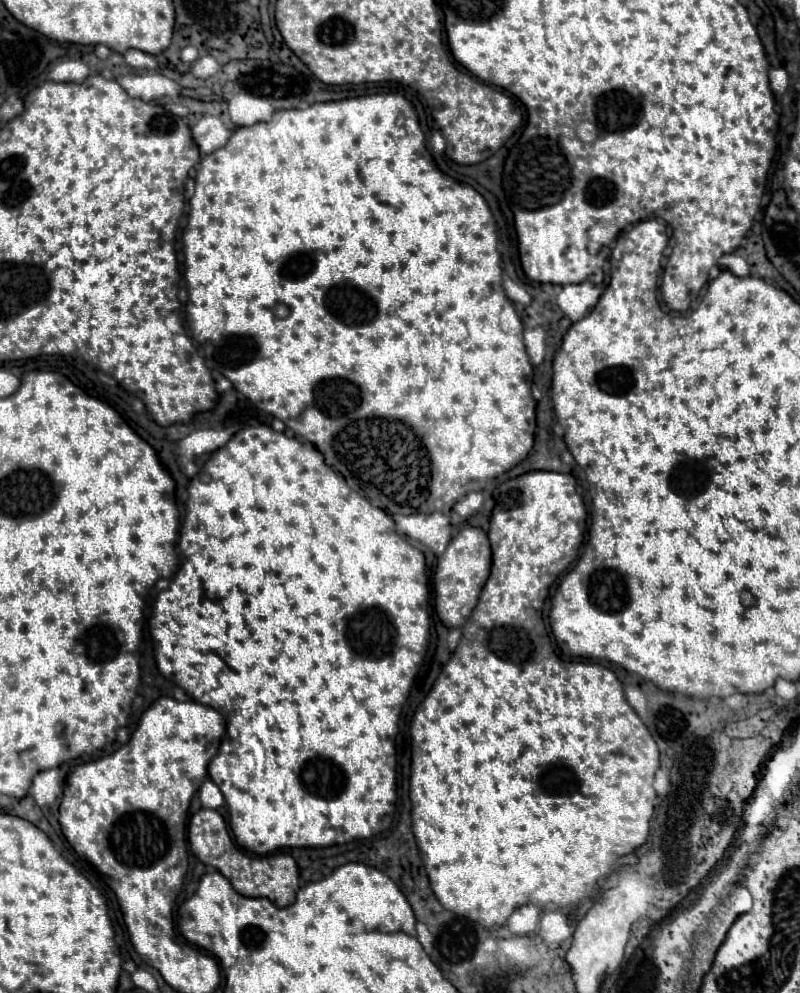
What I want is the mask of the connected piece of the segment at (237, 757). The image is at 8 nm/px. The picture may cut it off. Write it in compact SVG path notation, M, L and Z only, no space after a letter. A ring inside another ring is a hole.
M259 424L259 426L239 430L223 448L219 448L219 450L215 450L215 454L211 454L207 464L203 466L203 470L191 480L187 514L183 520L183 536L179 536L179 554L183 556L183 564L181 564L179 572L171 578L169 586L159 592L157 602L153 606L153 616L149 620L151 636L155 640L155 660L157 660L157 666L163 676L167 676L167 678L169 678L169 674L175 676L177 686L181 686L193 700L215 708L227 722L227 738L225 738L227 744L221 744L221 750L209 762L209 776L225 796L225 802L229 806L229 826L233 830L237 844L253 854L267 856L267 854L273 854L281 848L325 848L325 846L333 846L333 844L347 844L347 842L369 838L369 836L375 836L375 834L387 830L391 826L391 818L389 818L391 808L397 798L397 794L395 794L395 764L397 764L395 762L395 736L397 736L399 714L401 714L401 708L409 696L411 684L419 672L419 666L423 662L423 656L427 652L429 638L431 638L429 636L429 622L431 622L431 618L429 618L429 584L427 584L427 574L425 574L423 552L413 548L405 540L405 536L395 532L395 522L387 512L371 506L369 500L365 500L363 496L353 492L347 486L345 478L341 474L337 474L331 466L325 464L323 454L319 454L319 450L315 450L315 446L311 446L311 442L297 440L293 436L287 436L285 432L275 432L271 426Z

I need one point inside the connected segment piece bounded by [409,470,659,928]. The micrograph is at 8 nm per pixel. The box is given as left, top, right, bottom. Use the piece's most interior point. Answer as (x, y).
(530, 776)

